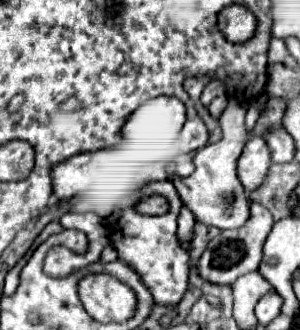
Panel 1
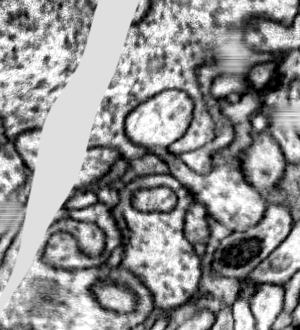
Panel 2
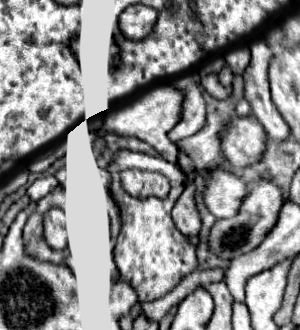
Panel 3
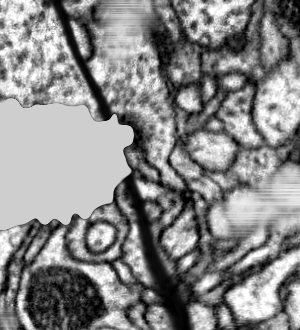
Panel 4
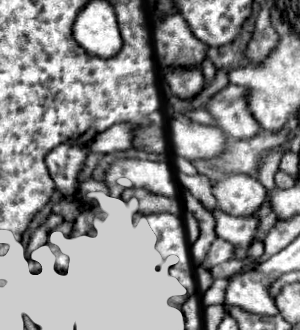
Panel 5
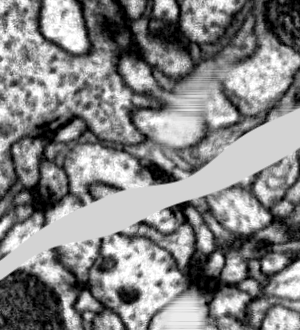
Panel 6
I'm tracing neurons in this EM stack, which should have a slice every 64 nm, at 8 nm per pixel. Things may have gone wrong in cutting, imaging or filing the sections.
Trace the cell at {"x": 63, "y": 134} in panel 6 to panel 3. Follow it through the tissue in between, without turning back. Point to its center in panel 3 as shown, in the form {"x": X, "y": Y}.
{"x": 146, "y": 113}

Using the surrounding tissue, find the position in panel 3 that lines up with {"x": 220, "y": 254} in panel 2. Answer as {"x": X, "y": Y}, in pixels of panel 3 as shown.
{"x": 207, "y": 241}

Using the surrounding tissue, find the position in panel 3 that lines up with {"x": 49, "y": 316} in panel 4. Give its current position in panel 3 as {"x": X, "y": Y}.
{"x": 13, "y": 315}

